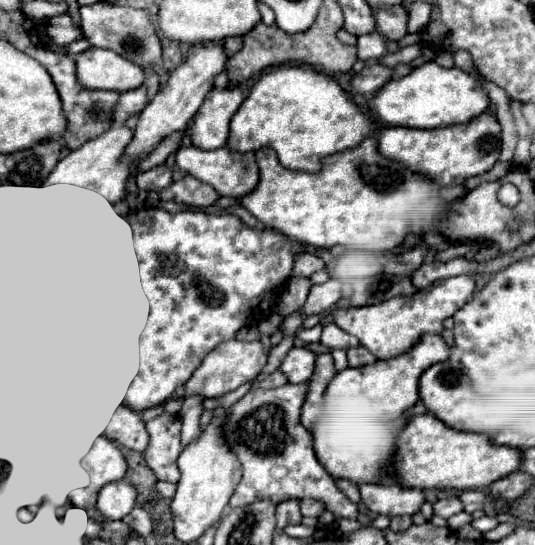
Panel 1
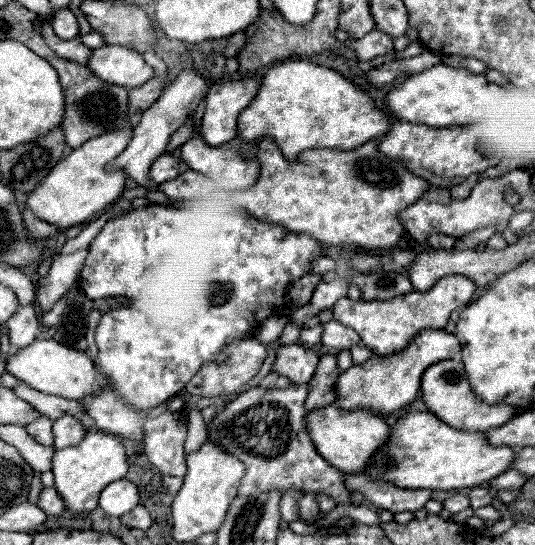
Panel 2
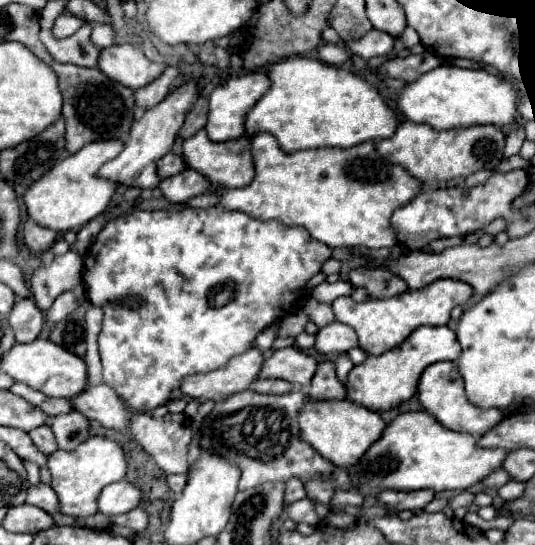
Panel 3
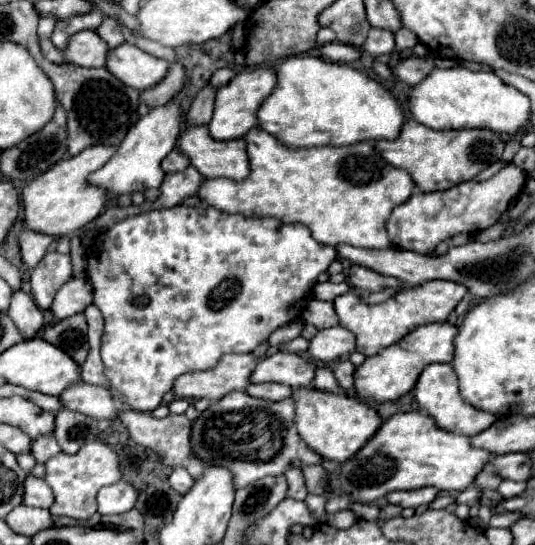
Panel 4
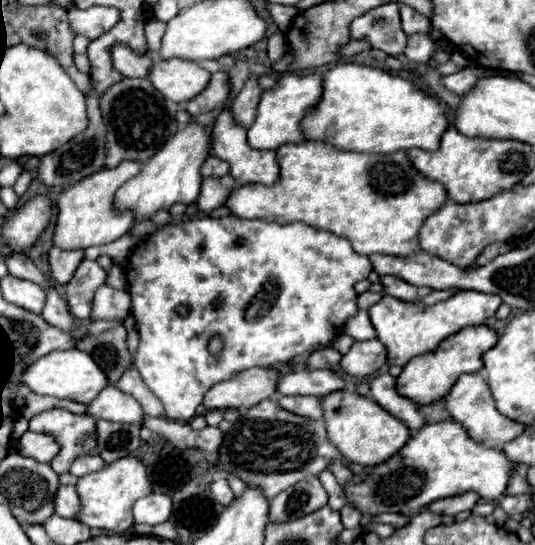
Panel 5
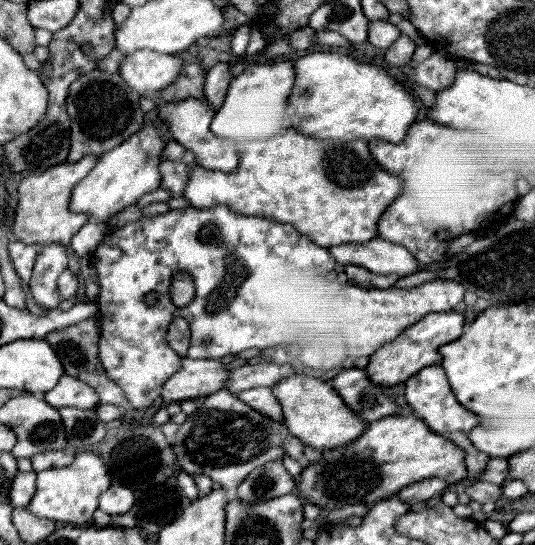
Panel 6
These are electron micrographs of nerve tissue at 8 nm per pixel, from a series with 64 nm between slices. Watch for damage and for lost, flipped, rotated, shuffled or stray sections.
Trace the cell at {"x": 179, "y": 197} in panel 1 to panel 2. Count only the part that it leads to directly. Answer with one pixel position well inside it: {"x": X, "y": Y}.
{"x": 192, "y": 187}

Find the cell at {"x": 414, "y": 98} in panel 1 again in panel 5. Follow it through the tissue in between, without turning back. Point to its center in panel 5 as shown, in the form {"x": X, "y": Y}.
{"x": 500, "y": 107}

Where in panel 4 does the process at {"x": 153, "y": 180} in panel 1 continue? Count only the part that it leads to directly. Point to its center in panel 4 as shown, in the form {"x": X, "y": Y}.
{"x": 176, "y": 161}

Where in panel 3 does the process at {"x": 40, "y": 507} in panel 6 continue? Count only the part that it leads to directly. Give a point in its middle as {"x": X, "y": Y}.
{"x": 78, "y": 477}

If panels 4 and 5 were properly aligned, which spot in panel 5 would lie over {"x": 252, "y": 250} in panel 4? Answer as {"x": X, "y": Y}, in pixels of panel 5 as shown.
{"x": 289, "y": 260}

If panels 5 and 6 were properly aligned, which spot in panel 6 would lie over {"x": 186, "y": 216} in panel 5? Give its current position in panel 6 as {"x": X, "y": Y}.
{"x": 150, "y": 206}

